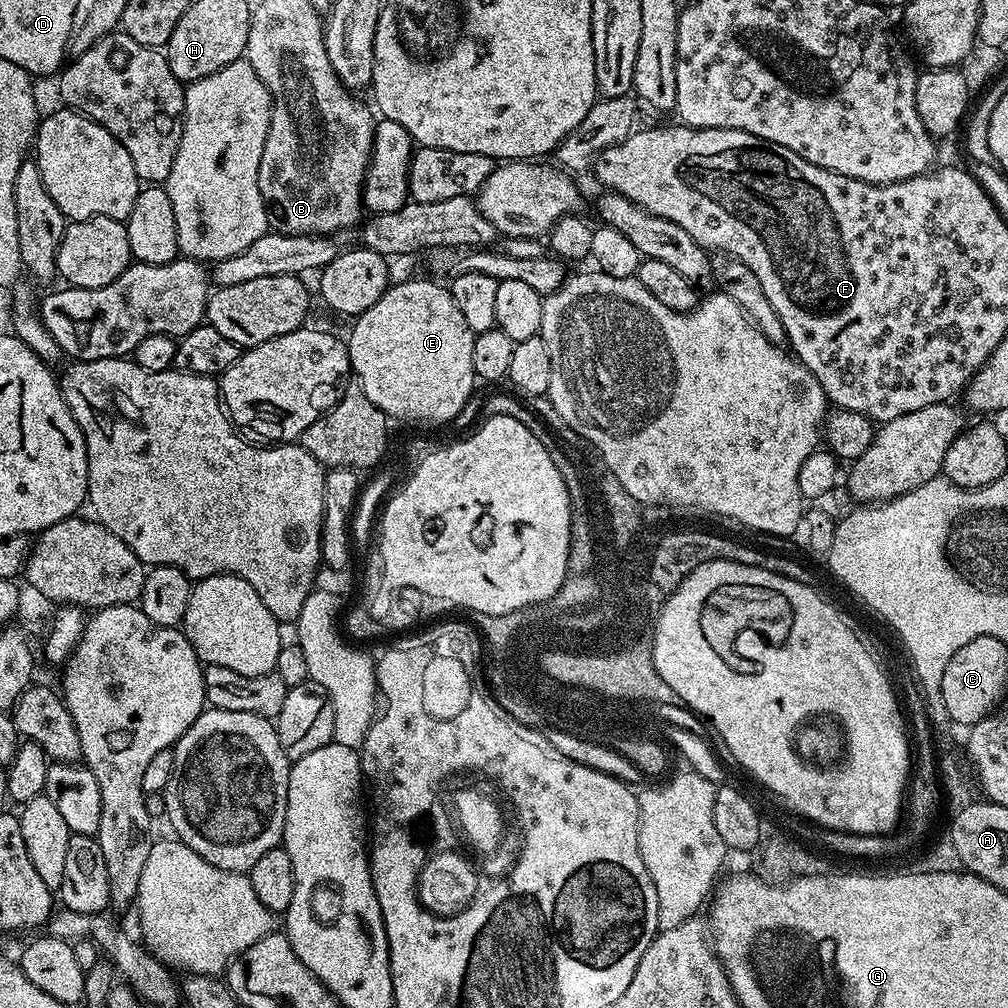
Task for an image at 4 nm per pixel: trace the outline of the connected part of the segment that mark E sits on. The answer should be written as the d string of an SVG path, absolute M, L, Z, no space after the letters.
M435 279L432 280L404 280L401 284L393 283L384 291L382 298L378 298L378 302L374 302L374 306L370 306L370 310L366 310L361 316L355 317L353 324L356 325L353 326L352 333L346 336L355 379L362 386L366 398L370 398L370 402L374 402L374 406L381 408L384 415L389 418L397 416L400 420L452 420L467 406L468 399L472 396L472 387L477 387L478 384L474 370L476 333L470 330L470 326L466 326L466 318L462 318L458 306L454 306L451 291L445 285L443 288L442 285L435 284L435 282L440 283Z

